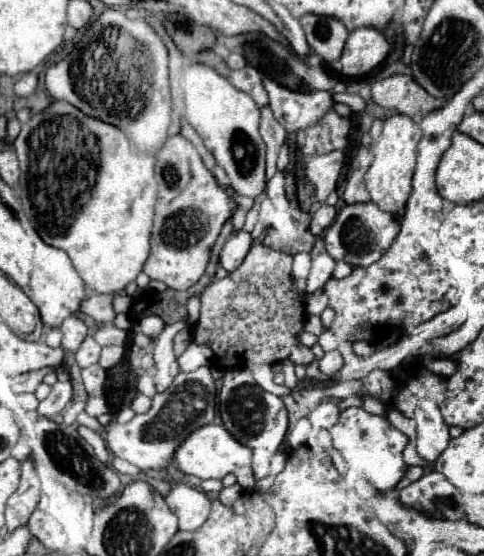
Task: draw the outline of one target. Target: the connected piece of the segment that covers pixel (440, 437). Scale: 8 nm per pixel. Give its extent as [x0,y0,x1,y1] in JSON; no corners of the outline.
[414,400,448,464]

